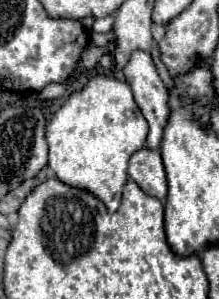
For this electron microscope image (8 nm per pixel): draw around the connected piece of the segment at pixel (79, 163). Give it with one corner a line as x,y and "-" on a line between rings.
96,74
80,90
72,92
48,122
48,166
62,182
92,190
114,212
128,180
128,160
136,150
144,148
146,134
148,122
132,98
130,86
112,74

